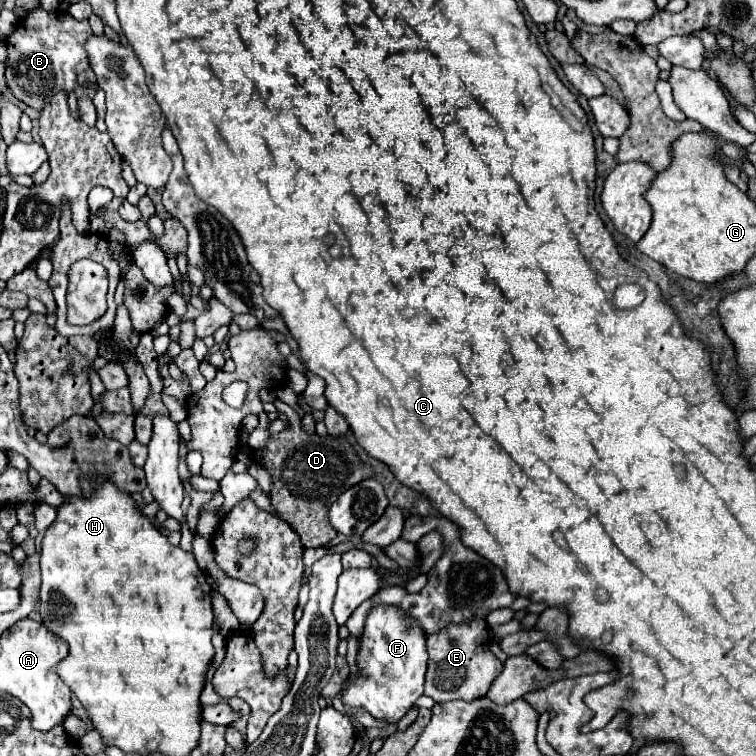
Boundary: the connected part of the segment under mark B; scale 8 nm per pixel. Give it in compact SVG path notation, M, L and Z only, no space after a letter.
M35 9L19 21L15 31L7 37L7 69L5 81L9 91L35 111L43 111L43 105L55 93L75 93L77 97L95 97L97 79L87 61L85 43L93 35L89 21L77 21L63 9L47 13Z

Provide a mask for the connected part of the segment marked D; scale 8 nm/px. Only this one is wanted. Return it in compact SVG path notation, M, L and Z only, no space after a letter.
M275 401L277 411L287 415L291 427L271 435L271 441L265 449L259 453L255 451L255 461L259 461L273 477L273 489L269 493L271 505L279 513L283 521L287 521L301 537L303 547L325 547L337 531L327 521L327 509L331 503L349 487L361 483L363 479L369 479L375 475L371 465L363 463L361 457L355 453L351 443L345 435L333 437L333 435L309 435L303 425L299 413L295 413L289 405L283 401Z

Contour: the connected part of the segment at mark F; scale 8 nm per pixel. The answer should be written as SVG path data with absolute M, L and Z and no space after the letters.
M375 605L367 613L365 629L359 641L357 675L347 679L341 701L345 705L365 709L379 720L395 723L423 695L425 669L427 647L423 629L419 629L419 625L415 625L403 609L395 609L395 605Z

